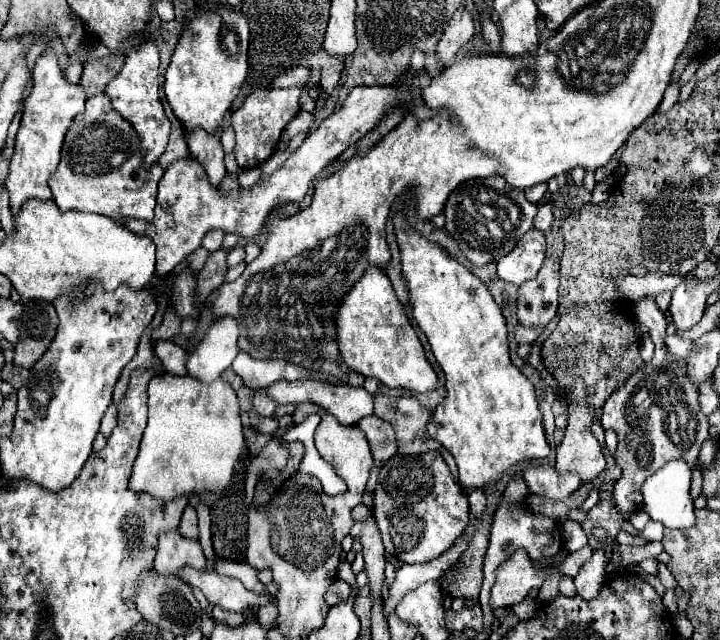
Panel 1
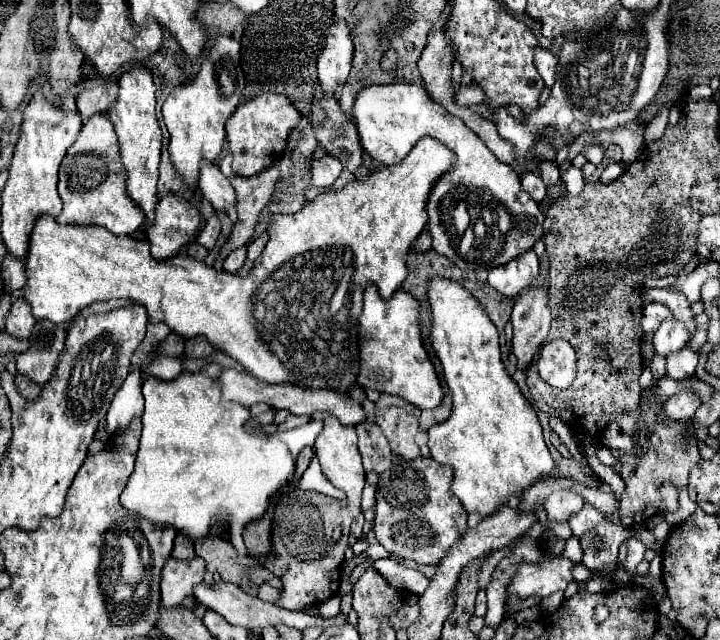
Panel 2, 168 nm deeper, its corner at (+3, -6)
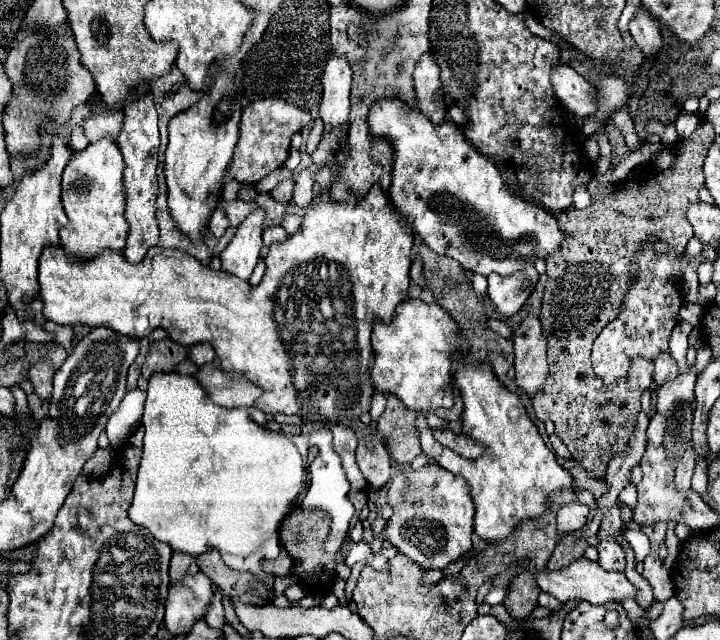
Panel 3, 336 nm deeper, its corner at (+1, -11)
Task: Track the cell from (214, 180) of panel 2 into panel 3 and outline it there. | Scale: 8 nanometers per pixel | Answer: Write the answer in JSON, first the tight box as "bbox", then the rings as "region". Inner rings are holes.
{"bbox":[225,200,257,226],"region":[[[233,200],[225,204],[225,212],[231,226],[237,226],[239,222],[243,222],[255,208],[257,208],[255,202],[243,202],[243,200]]]}

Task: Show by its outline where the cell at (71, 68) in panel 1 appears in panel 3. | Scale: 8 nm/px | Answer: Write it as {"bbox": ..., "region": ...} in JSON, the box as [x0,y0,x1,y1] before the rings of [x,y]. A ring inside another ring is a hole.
{"bbox":[69,126,89,152],"region":[[[75,126],[73,132],[71,132],[71,144],[69,146],[73,148],[73,152],[81,152],[81,150],[87,148],[87,144],[89,144],[89,140],[83,134],[83,128],[81,126]]]}

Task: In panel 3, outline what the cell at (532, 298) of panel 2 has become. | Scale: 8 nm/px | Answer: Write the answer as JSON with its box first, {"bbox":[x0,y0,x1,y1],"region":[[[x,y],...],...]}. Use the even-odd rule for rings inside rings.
{"bbox":[513,316,549,398],"region":[[[529,316],[521,322],[513,336],[513,344],[517,372],[515,382],[527,396],[533,398],[543,388],[543,382],[549,376],[547,340],[537,316]]]}

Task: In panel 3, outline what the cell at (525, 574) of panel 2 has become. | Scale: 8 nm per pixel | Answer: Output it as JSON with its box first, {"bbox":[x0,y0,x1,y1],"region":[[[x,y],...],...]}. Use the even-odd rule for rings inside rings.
{"bbox":[537,558,637,604],"region":[[[579,558],[569,568],[557,570],[557,572],[539,572],[537,584],[543,592],[553,594],[559,602],[569,600],[587,600],[591,604],[607,604],[607,602],[623,602],[625,598],[637,598],[637,588],[627,580],[623,572],[607,572],[597,562],[591,562],[587,558]]]}

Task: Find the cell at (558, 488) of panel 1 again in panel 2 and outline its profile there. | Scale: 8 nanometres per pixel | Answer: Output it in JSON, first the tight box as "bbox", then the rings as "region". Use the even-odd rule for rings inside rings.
{"bbox":[543,489,583,521],"region":[[[561,489],[561,491],[553,491],[545,503],[543,503],[549,519],[555,521],[567,521],[573,513],[581,511],[583,507],[583,497],[571,489]]]}

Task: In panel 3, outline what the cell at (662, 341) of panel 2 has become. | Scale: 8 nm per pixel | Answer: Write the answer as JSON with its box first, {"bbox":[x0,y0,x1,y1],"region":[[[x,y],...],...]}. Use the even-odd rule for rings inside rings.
{"bbox":[651,352,677,392],"region":[[[663,352],[657,356],[655,360],[655,370],[653,370],[653,384],[651,390],[655,392],[661,384],[665,384],[667,380],[673,380],[677,376],[677,362],[673,360],[673,356],[669,352]]]}

